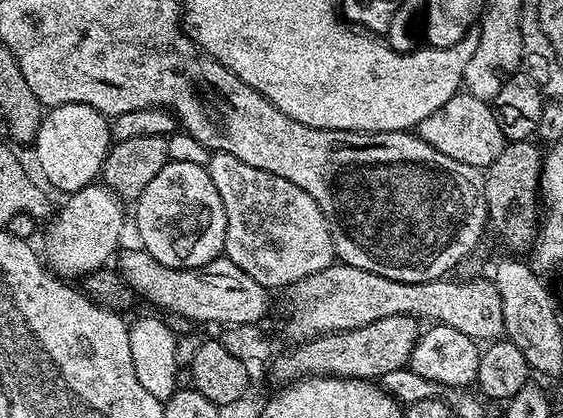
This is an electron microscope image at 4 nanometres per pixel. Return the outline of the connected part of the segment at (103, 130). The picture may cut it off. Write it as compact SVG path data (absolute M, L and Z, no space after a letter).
M82 103L53 105L40 118L40 130L34 142L36 161L40 164L39 176L49 186L61 189L64 195L76 193L97 180L98 171L103 170L113 144L112 127L105 114Z

